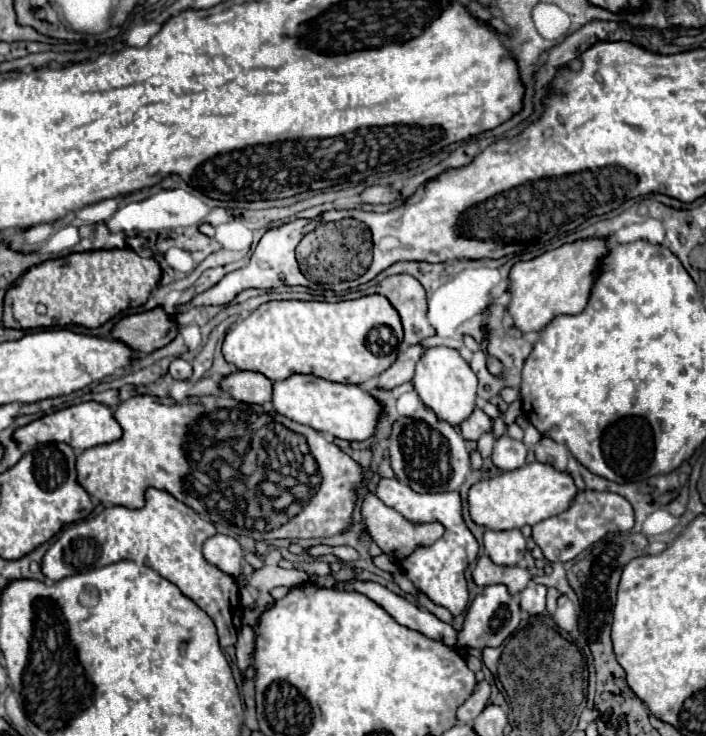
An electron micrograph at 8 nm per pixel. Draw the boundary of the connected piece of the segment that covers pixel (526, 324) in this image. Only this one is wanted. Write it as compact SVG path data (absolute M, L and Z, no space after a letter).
M588 237L546 251L532 261L516 263L510 269L512 301L508 305L508 311L514 317L514 325L522 333L542 331L558 315L582 313L598 279L600 263L608 253L610 247L604 237Z

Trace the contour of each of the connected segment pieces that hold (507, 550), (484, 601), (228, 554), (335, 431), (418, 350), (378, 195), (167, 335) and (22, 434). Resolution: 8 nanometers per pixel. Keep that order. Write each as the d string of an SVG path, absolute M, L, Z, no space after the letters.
M518 529L512 531L486 531L484 549L490 559L502 567L516 567L524 559L526 539Z
M504 585L486 587L468 607L462 631L458 633L458 647L468 649L484 649L484 647L500 647L506 637L514 633L520 623L520 607L508 593Z
M214 535L204 543L204 557L208 563L218 567L222 573L234 577L236 581L242 575L244 551L236 539L228 535Z
M292 375L286 381L276 381L272 391L272 403L280 415L346 441L366 441L374 437L380 413L384 409L378 399L374 399L358 385L330 383L310 375Z
M412 345L404 351L404 357L398 357L396 363L384 371L380 377L378 377L378 387L384 387L384 389L392 389L392 387L398 387L406 381L412 381L414 377L414 367L416 363L420 361L422 353L426 349L422 345Z
M376 185L376 187L368 187L360 199L364 203L392 203L396 199L400 199L400 191L392 189L392 187L382 187L382 185Z
M162 307L140 315L128 315L118 321L112 329L112 337L124 341L134 351L152 353L168 345L178 335L178 321L174 315L168 315Z
M86 401L86 403L78 403L66 409L60 409L52 415L44 415L32 423L28 423L26 427L20 427L14 433L14 439L20 445L36 445L36 443L46 443L46 441L66 441L68 445L72 445L78 453L92 449L96 445L106 445L106 443L114 443L122 437L122 427L118 425L118 421L114 419L114 413L108 405L104 403L96 403L96 401Z

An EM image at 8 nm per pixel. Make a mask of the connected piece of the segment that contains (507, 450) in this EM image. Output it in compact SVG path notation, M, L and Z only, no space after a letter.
M504 433L496 439L490 459L500 471L514 471L520 469L526 461L526 447L522 441L516 441Z

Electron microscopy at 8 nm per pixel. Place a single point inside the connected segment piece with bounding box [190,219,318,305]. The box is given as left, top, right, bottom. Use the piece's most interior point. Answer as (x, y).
(273, 263)

